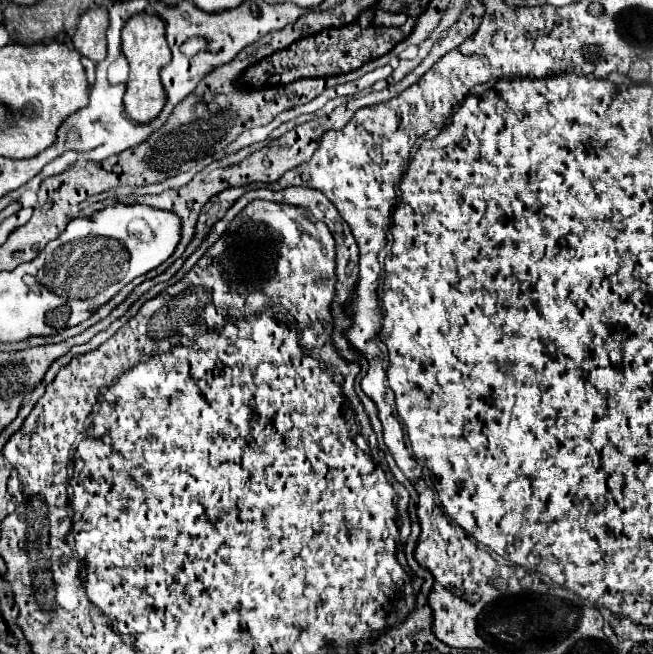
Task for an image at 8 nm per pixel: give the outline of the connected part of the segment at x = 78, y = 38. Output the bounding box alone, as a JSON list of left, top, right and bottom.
[71,6,109,62]

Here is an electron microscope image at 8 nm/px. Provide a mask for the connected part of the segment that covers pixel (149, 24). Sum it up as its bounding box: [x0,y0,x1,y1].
[121,12,171,124]

